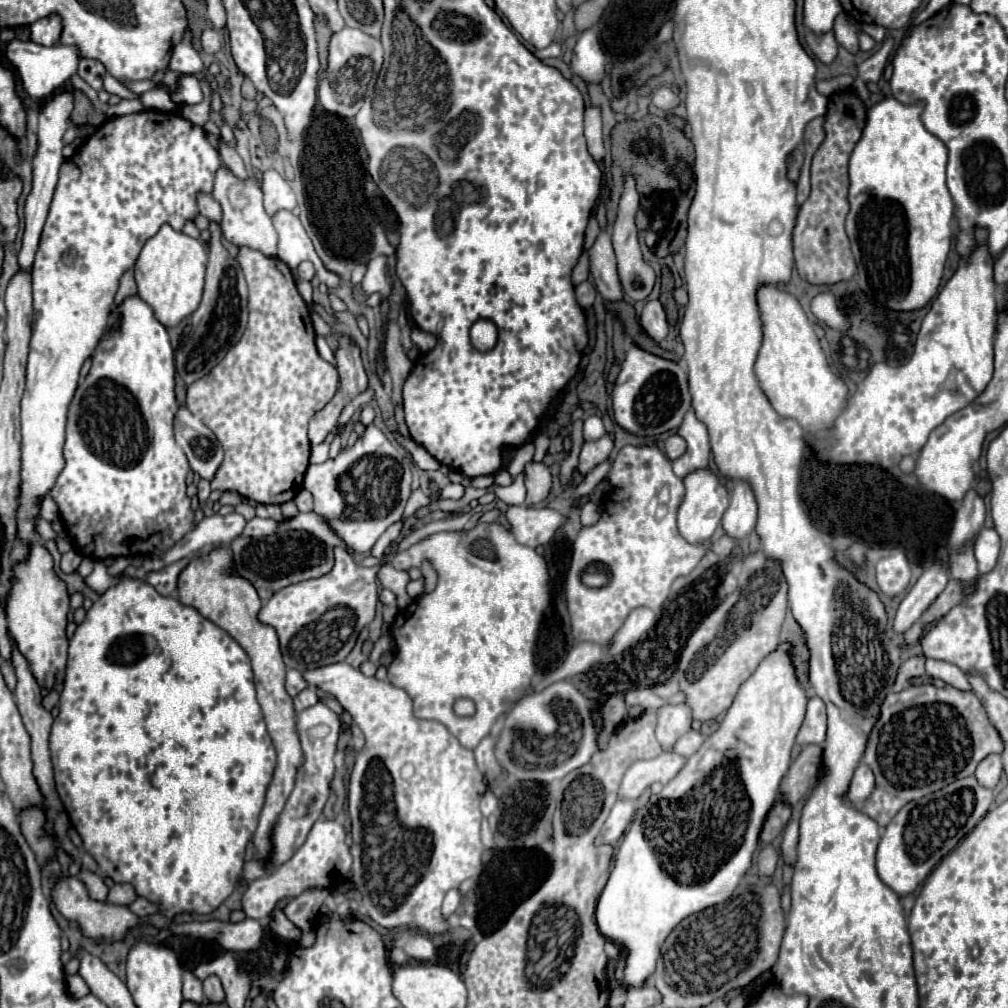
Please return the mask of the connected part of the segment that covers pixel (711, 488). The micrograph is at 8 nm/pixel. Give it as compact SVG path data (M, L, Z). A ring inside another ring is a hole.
M701 469L697 473L689 473L689 477L685 477L685 489L687 489L685 491L685 499L683 499L683 503L679 507L679 513L677 513L679 533L689 543L705 543L715 533L717 525L721 523L721 517L723 517L725 509L729 507L727 489L721 485L721 481L709 469Z

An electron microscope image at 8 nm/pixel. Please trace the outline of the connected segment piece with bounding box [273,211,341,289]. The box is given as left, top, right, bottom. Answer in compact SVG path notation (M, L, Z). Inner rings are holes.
M281 211L273 217L273 227L277 229L277 235L279 235L279 255L277 257L283 263L287 263L291 269L295 269L295 263L311 261L317 269L319 281L325 283L329 289L333 289L341 283L341 279L335 273L327 271L323 267L299 217L295 217L291 211Z

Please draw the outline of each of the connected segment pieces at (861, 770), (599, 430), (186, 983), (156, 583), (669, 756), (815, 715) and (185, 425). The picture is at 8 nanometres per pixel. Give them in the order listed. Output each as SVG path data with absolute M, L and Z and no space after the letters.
M861 763L853 775L853 781L849 785L849 793L845 799L855 807L861 807L867 801L867 797L873 793L873 789L875 789L875 775L865 763Z
M591 415L585 419L585 427L583 427L583 439L585 441L597 441L605 435L605 427L603 427L603 421L601 417L597 415Z
M185 969L185 973L183 973L183 997L187 1001L197 1001L197 1003L201 1003L205 999L201 979L197 979L191 969Z
M189 557L181 559L181 561L175 561L171 565L165 565L163 569L159 571L149 571L145 581L149 585L153 585L157 589L157 593L161 595L173 595L175 589L177 589L177 579L179 579L179 573L189 565Z
M661 753L655 759L633 763L623 777L623 783L619 789L619 799L621 797L637 799L655 781L661 785L669 783L681 771L685 761L687 759L677 755L677 753Z
M811 697L807 703L805 721L797 735L797 743L799 745L823 745L825 729L827 729L825 703L819 697Z
M181 407L175 417L175 437L181 449L185 449L191 469L203 479L213 481L223 463L223 447L215 433L205 427L203 421L193 417L187 407Z

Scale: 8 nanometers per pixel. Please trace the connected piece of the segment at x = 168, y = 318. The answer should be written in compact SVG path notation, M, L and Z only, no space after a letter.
M163 225L159 233L145 243L135 263L135 281L139 287L139 297L153 309L157 321L161 321L165 327L177 327L201 303L205 269L207 251L203 243L181 231L171 229L169 225Z

